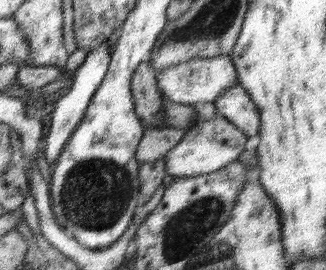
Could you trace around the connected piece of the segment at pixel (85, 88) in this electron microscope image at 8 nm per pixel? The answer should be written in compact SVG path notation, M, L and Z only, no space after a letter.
M107 41L103 44L99 44L95 50L90 51L86 55L84 62L82 62L76 72L74 72L72 84L66 90L66 93L62 94L62 97L56 102L52 112L51 131L49 131L48 136L46 136L46 150L44 150L48 166L54 164L54 160L60 156L66 142L70 140L70 136L73 134L72 132L74 132L76 126L82 122L84 113L88 106L90 106L90 102L92 102L94 92L98 90L98 86L102 84L108 73L112 52L112 48L110 48L110 44L108 44Z

